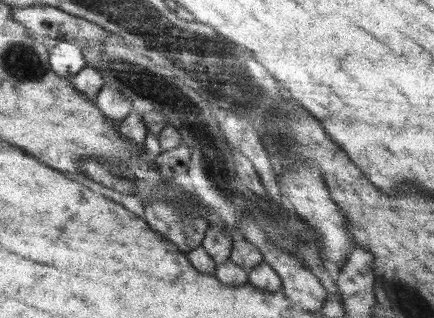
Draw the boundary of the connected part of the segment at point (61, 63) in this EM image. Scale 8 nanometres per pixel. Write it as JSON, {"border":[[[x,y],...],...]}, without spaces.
{"border":[[[61,40],[50,48],[50,65],[55,73],[63,77],[73,77],[85,67],[83,50],[74,40]]]}

